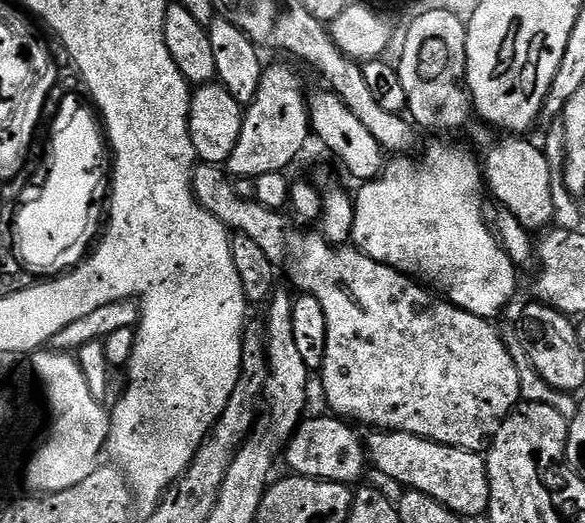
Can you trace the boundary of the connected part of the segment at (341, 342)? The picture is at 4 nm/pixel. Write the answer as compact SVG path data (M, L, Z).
M199 162L195 166L194 176L192 177L192 187L196 201L208 213L212 213L217 219L225 225L231 232L241 232L256 241L264 249L264 253L275 265L283 263L286 266L286 275L299 288L301 294L316 297L316 301L320 301L320 305L324 309L324 321L328 321L328 349L324 357L324 365L320 372L322 378L322 387L326 390L326 403L331 412L335 416L341 417L347 421L355 421L359 419L362 423L367 423L367 428L381 429L384 431L403 431L404 433L412 433L419 435L425 439L431 439L437 443L444 445L452 445L460 449L468 449L469 451L485 452L488 447L488 440L491 438L492 432L501 427L502 420L519 406L522 395L522 375L520 367L513 363L512 357L509 355L508 349L502 340L502 332L495 324L488 319L481 319L472 313L468 313L464 308L460 308L449 299L439 297L433 290L427 289L421 282L415 281L404 272L397 271L396 268L389 267L386 263L376 261L372 257L368 257L357 247L353 245L335 245L329 243L325 236L314 231L301 231L298 227L290 224L291 216L282 211L273 211L264 205L260 205L257 201L249 201L245 203L242 200L240 192L234 188L235 180L221 166L211 165L209 163Z

